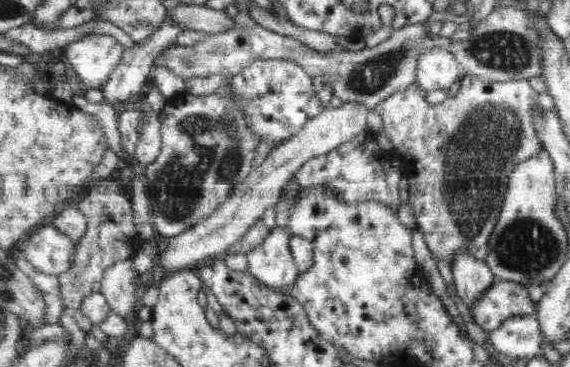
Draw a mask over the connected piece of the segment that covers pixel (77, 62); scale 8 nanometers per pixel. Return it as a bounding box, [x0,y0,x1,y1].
[66,34,126,89]

